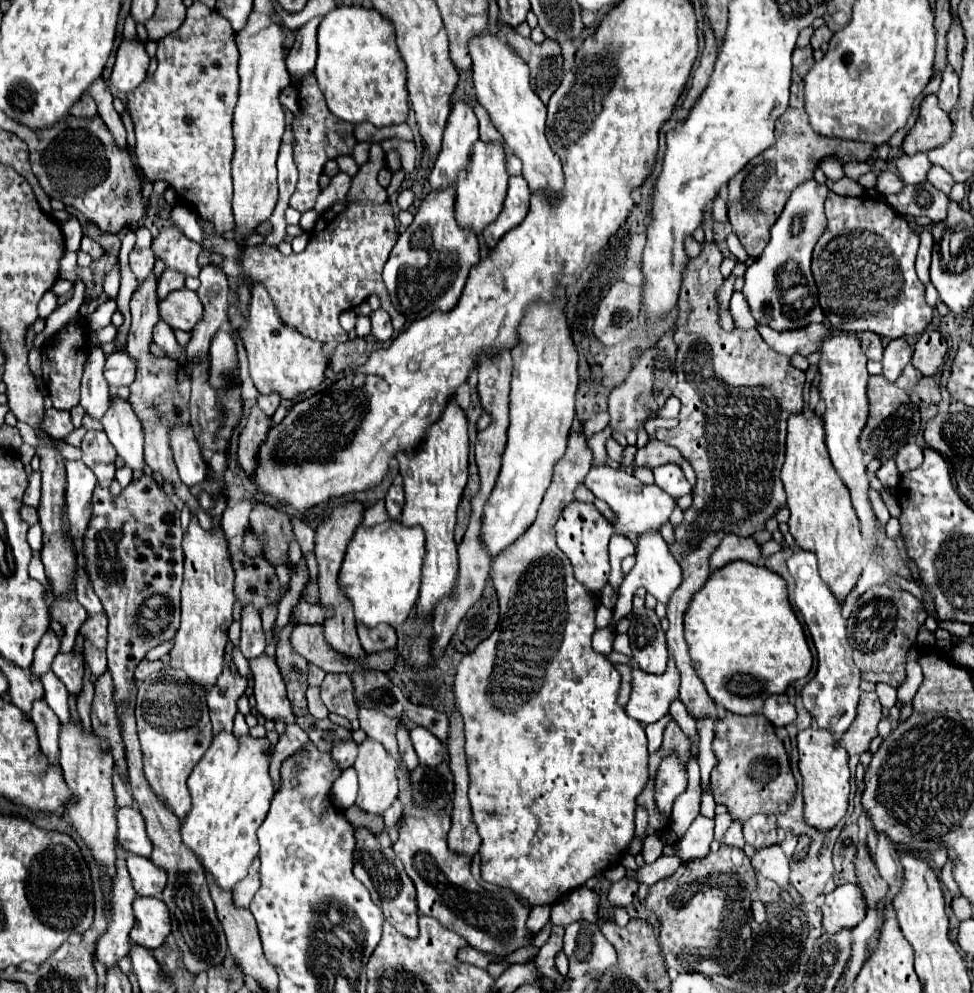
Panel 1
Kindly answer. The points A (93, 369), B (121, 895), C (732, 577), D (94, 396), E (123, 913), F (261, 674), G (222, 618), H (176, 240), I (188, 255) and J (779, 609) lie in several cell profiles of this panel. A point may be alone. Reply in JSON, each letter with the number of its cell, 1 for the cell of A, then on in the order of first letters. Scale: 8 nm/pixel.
{"A":1,"B":2,"C":3,"D":1,"E":2,"F":4,"G":5,"H":6,"I":6,"J":3}

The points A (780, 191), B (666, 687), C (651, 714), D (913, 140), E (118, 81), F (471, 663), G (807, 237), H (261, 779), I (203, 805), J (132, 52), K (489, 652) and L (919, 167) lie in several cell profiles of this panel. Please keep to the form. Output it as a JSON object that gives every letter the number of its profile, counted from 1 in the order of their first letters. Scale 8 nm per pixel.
{"A":1,"B":2,"C":2,"D":3,"E":4,"F":5,"G":6,"H":7,"I":7,"J":4,"K":5,"L":8}

